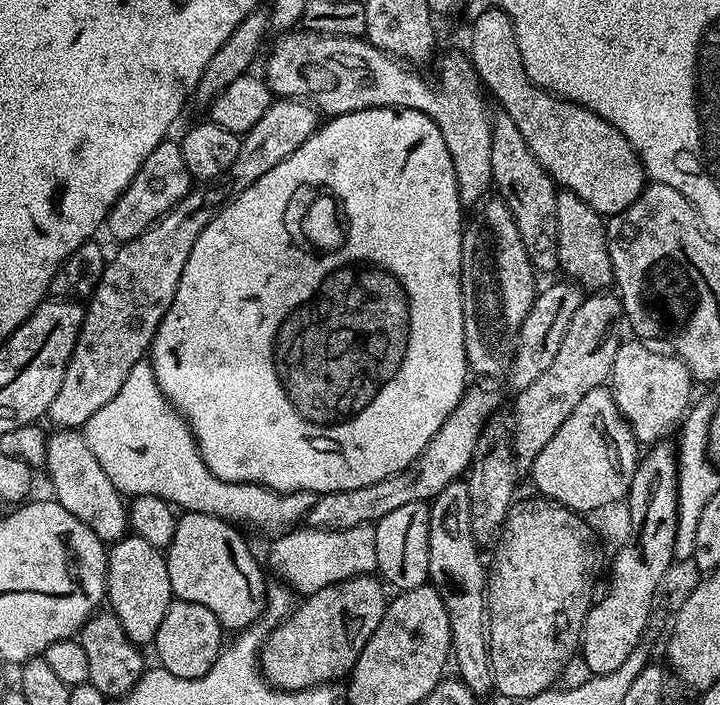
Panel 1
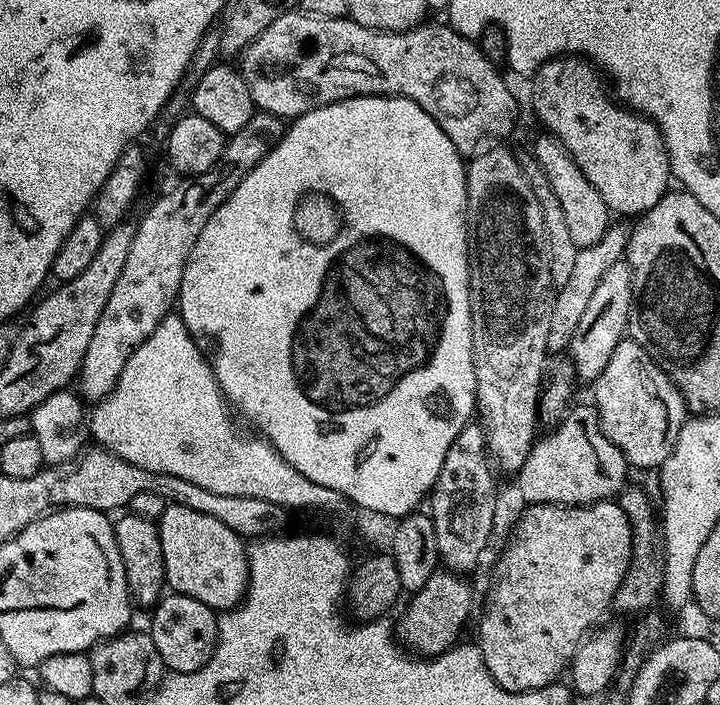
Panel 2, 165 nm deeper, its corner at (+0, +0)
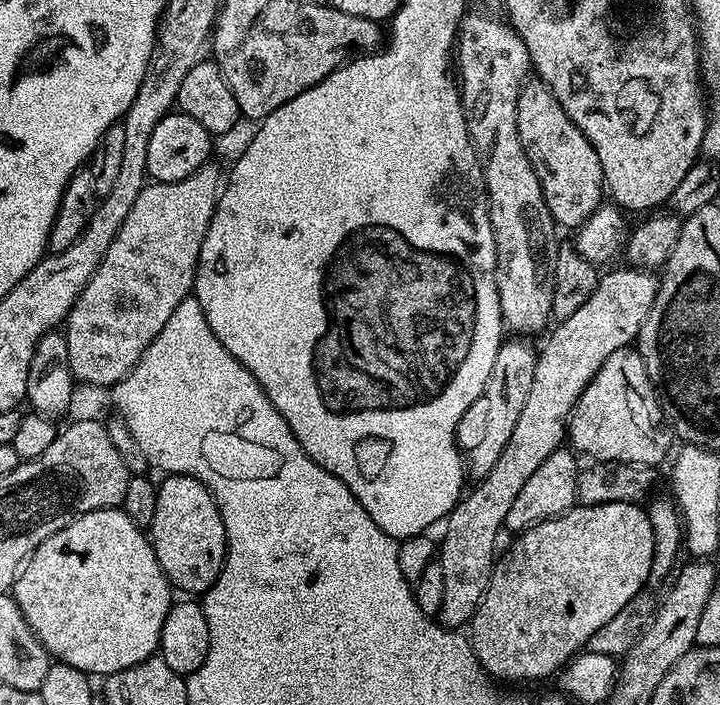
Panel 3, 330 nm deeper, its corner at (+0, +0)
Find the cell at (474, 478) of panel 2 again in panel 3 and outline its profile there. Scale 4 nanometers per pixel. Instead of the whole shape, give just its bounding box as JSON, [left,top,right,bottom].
[456,339,537,481]

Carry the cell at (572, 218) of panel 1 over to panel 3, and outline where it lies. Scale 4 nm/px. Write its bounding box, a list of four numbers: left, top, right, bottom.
[518,78,605,229]

